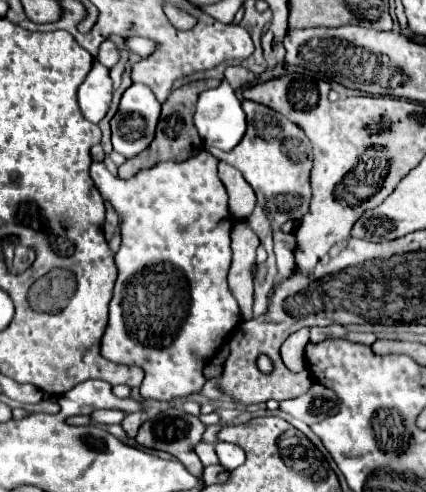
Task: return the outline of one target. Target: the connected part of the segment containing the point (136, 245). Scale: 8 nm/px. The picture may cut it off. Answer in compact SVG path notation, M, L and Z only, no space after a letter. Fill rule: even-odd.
M200 151L180 163L158 163L132 179L114 177L104 163L94 161L90 165L90 175L102 197L118 211L122 233L122 245L116 253L118 279L110 301L110 321L102 337L102 357L144 369L146 377L140 385L142 399L172 401L200 391L206 381L202 375L204 365L208 365L214 359L214 353L228 343L242 321L238 301L226 283L232 259L232 215L228 211L227 191L218 179L218 159L208 151Z

